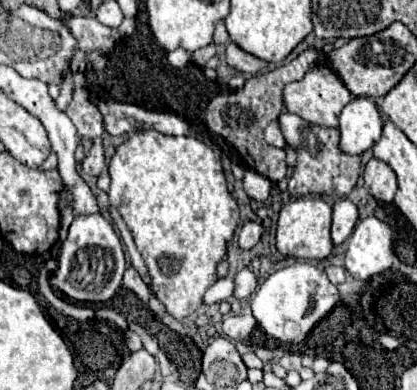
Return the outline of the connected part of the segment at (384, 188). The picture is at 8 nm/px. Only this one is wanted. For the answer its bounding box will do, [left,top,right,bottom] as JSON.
[363,158,397,202]

